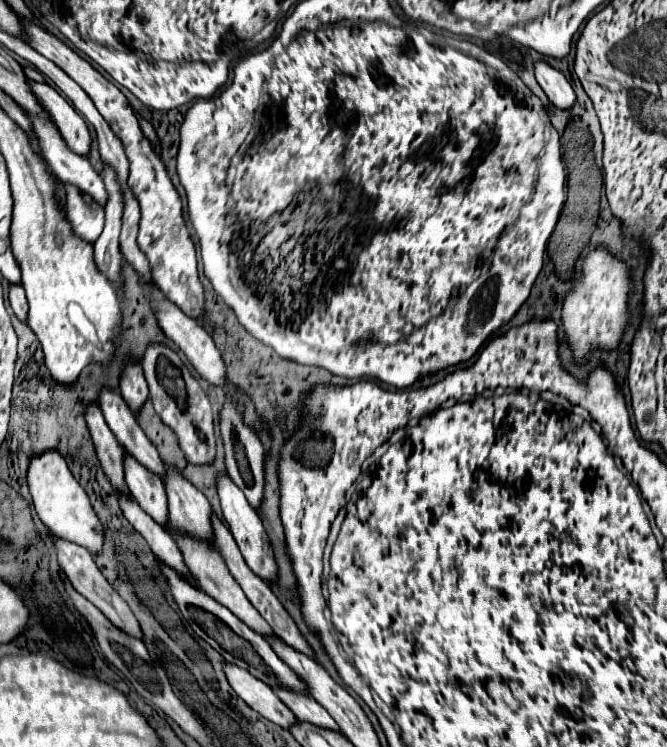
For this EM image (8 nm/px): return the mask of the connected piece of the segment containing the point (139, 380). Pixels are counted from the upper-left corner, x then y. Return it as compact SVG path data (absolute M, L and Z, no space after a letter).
M130 363L126 367L126 371L120 379L120 393L122 393L122 399L126 401L126 405L130 407L130 411L134 415L138 415L142 405L148 399L148 385L146 385L142 367L138 363Z

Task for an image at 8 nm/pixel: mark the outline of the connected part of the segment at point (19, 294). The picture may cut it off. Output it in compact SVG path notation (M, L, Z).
M10 287L8 297L10 297L10 305L12 305L14 315L16 315L22 323L26 323L26 319L28 319L28 303L26 303L24 289L22 289L22 287Z

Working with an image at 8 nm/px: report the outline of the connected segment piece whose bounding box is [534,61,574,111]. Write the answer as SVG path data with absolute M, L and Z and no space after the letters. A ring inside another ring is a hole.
M536 61L534 63L534 77L538 81L538 85L542 87L542 91L548 95L548 99L564 109L570 111L574 105L574 91L568 83L568 79L556 71L554 67L550 67L546 61Z

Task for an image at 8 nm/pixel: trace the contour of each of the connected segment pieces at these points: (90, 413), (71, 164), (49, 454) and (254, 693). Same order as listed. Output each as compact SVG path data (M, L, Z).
M96 405L88 407L86 421L88 421L90 433L94 439L96 455L100 459L102 469L104 469L106 477L110 479L114 491L122 493L122 495L130 495L126 481L124 481L124 447L120 447L120 443L112 435L110 427L106 425L106 421Z
M36 123L36 135L40 135L40 147L44 147L44 159L52 173L62 183L70 183L80 193L92 197L96 203L106 205L108 193L104 179L98 171L94 171L90 161L68 151L60 133L52 131L52 127L44 127L44 123Z
M46 451L40 457L34 457L30 461L28 469L28 487L34 499L34 507L42 523L60 539L68 539L92 555L102 555L104 551L104 527L96 515L96 511L90 505L90 499L86 491L80 487L80 483L70 473L64 457L56 451Z
M226 663L224 671L226 671L226 677L228 677L232 689L262 717L270 719L272 723L280 725L282 729L290 729L298 721L296 715L286 707L286 703L282 703L280 697L266 683L248 675L248 671L244 671L232 663Z

